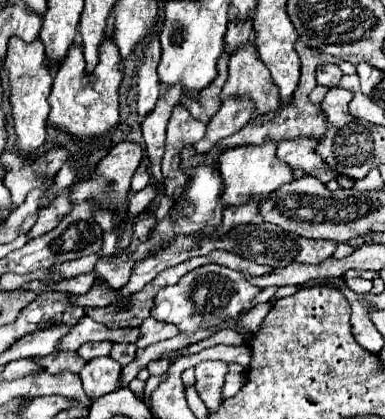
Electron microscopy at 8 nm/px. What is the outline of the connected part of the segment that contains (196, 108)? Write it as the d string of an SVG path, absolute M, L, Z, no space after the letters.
M222 53L220 61L218 61L218 77L212 81L212 85L208 85L208 89L200 91L196 99L188 99L186 95L182 95L182 103L192 113L192 117L196 117L202 123L208 123L212 119L212 115L220 109L218 95L220 95L226 79L228 79L228 55Z

